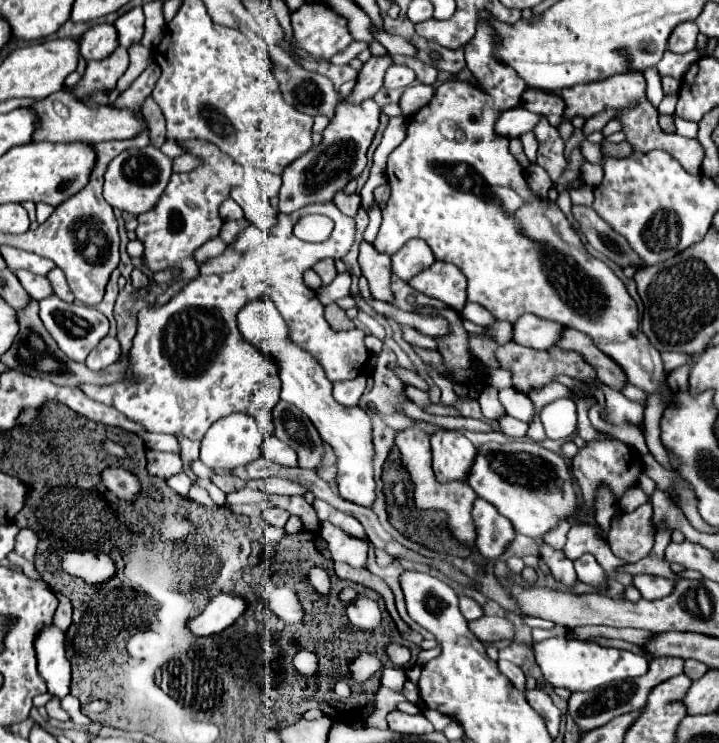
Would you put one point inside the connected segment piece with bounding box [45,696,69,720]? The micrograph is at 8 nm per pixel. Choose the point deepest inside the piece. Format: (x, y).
(54, 709)

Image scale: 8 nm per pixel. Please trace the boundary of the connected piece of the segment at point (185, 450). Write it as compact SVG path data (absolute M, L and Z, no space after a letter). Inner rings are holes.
M179 438L179 442L181 442L181 456L183 456L185 472L189 474L191 480L197 480L197 476L189 470L189 464L199 458L199 444L197 444L197 442L191 442L191 440L187 440L187 438Z

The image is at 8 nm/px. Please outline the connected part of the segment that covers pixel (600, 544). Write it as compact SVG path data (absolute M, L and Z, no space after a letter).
M575 520L571 524L571 530L567 534L567 544L565 544L565 554L571 556L571 560L577 560L583 554L593 554L597 562L607 570L607 574L613 572L617 566L625 564L623 560L617 560L609 548L609 544L599 536L599 528L589 522L579 522Z

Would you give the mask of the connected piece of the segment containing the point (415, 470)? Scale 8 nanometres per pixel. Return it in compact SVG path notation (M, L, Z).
M403 430L397 434L395 438L395 444L399 446L401 450L401 460L403 464L409 468L409 474L411 474L411 480L415 482L415 506L417 508L441 508L447 512L449 520L449 530L461 540L461 542L467 542L473 546L475 542L475 526L473 526L473 520L471 520L471 506L473 506L473 500L475 500L475 492L473 488L469 488L465 482L461 480L451 480L451 482L439 482L435 476L433 476L432 469L432 452L431 446L429 446L429 436L421 430Z

